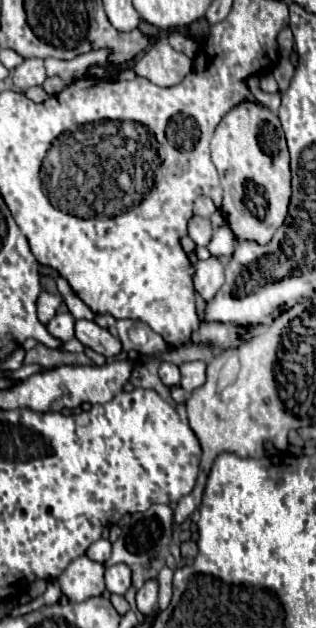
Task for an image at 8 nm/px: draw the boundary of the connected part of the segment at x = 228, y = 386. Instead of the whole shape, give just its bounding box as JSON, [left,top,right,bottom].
[174,311,298,523]

